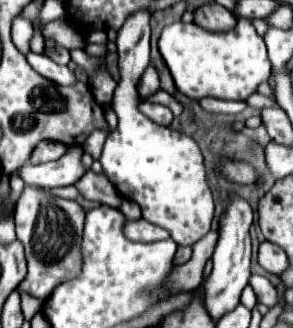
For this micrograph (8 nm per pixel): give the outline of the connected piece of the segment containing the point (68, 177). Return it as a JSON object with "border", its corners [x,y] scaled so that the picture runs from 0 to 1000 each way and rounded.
{"border":[[[256,442],[195,491],[147,503],[78,503],[58,521],[58,534],[85,552],[85,564],[126,564],[154,576],[256,564],[290,534],[276,473],[283,473],[283,448]]]}

